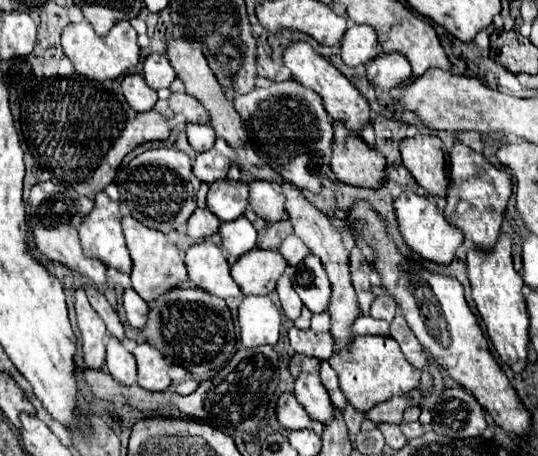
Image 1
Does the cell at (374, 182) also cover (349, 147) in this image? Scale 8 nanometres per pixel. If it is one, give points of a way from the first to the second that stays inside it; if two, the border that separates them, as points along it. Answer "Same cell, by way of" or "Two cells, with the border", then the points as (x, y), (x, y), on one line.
Same cell, by way of (364, 164)

